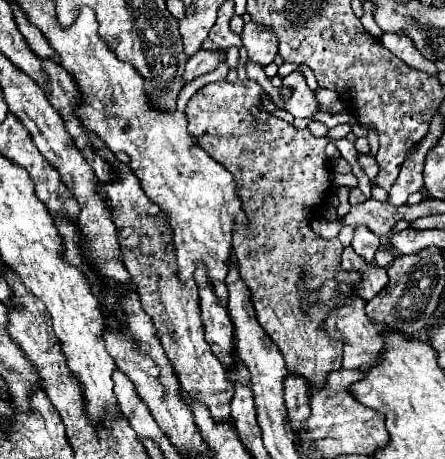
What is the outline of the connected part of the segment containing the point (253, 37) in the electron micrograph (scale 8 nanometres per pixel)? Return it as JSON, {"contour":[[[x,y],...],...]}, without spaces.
{"contour":[[[255,22],[244,25],[241,34],[243,46],[249,52],[249,60],[261,64],[263,68],[271,64],[278,53],[278,41],[271,28]]]}

